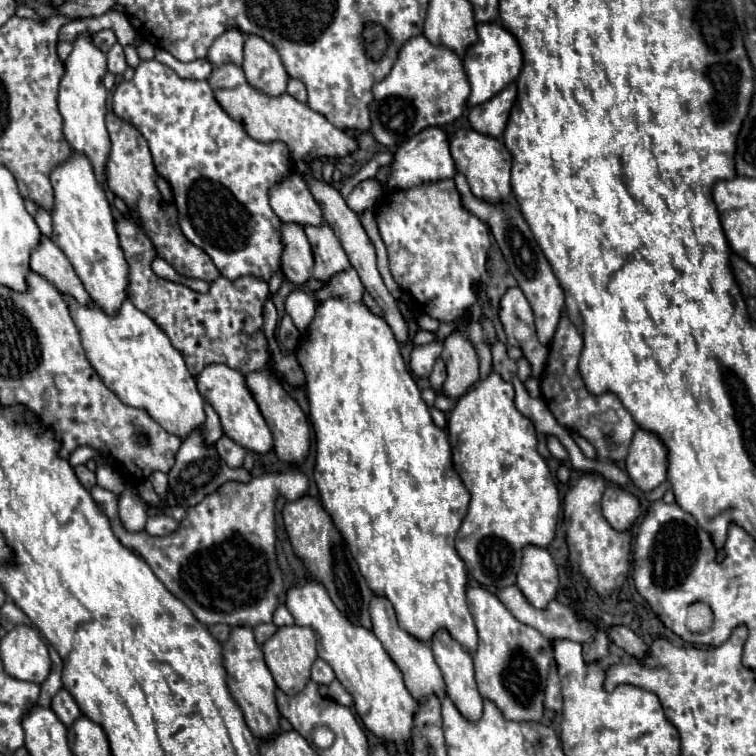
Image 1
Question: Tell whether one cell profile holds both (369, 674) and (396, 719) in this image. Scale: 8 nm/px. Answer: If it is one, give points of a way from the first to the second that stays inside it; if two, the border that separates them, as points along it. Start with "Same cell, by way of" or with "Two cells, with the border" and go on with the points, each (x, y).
Same cell, by way of (391, 698)

